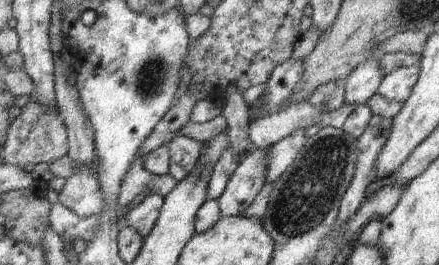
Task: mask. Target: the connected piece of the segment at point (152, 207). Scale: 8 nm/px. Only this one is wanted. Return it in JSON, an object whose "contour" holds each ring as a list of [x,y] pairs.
{"contour":[[[154,193],[146,196],[143,202],[139,202],[135,208],[126,214],[129,228],[145,240],[161,216],[163,206],[163,196]]]}

